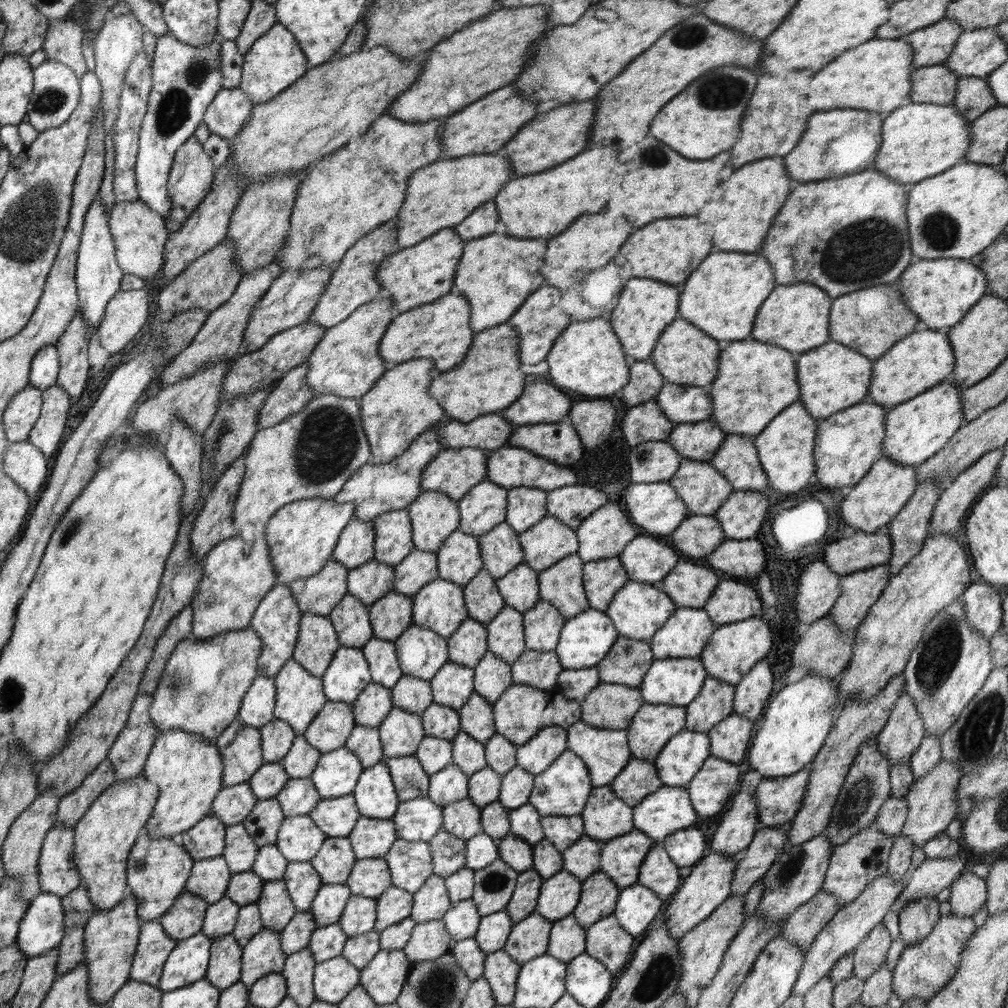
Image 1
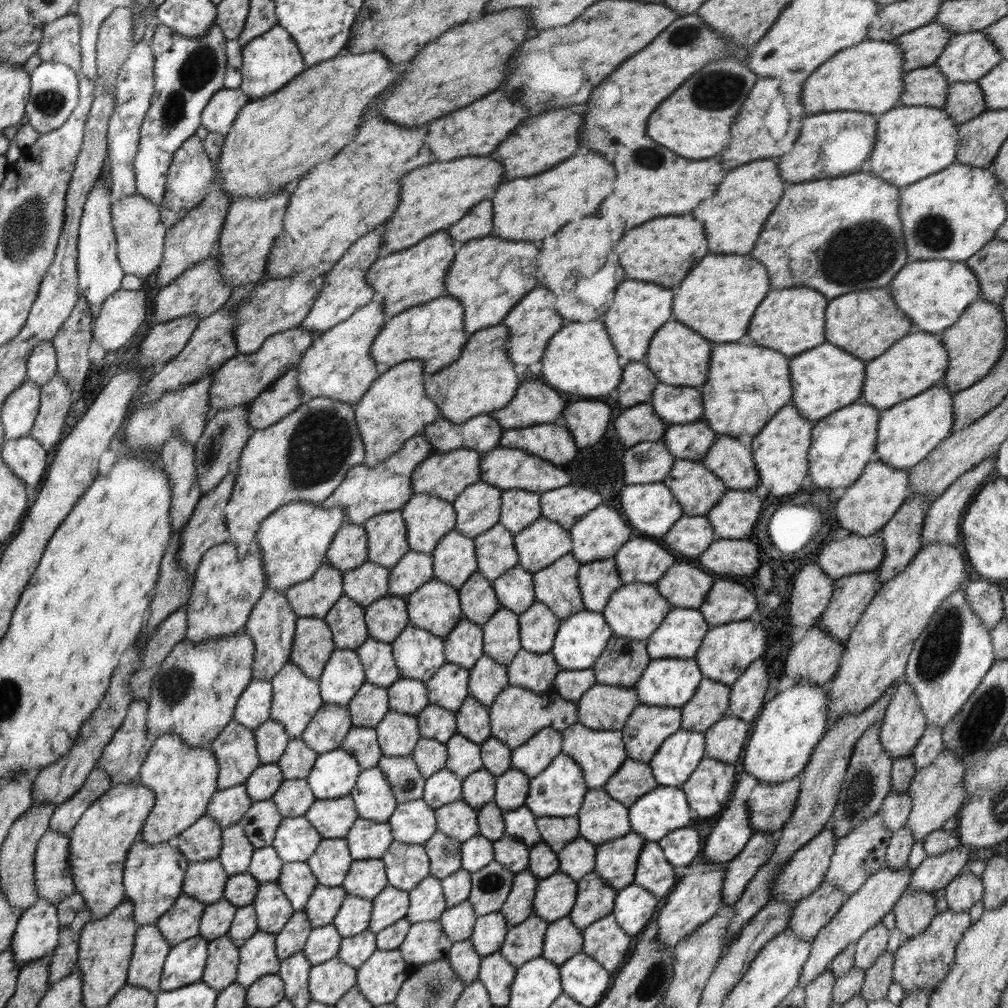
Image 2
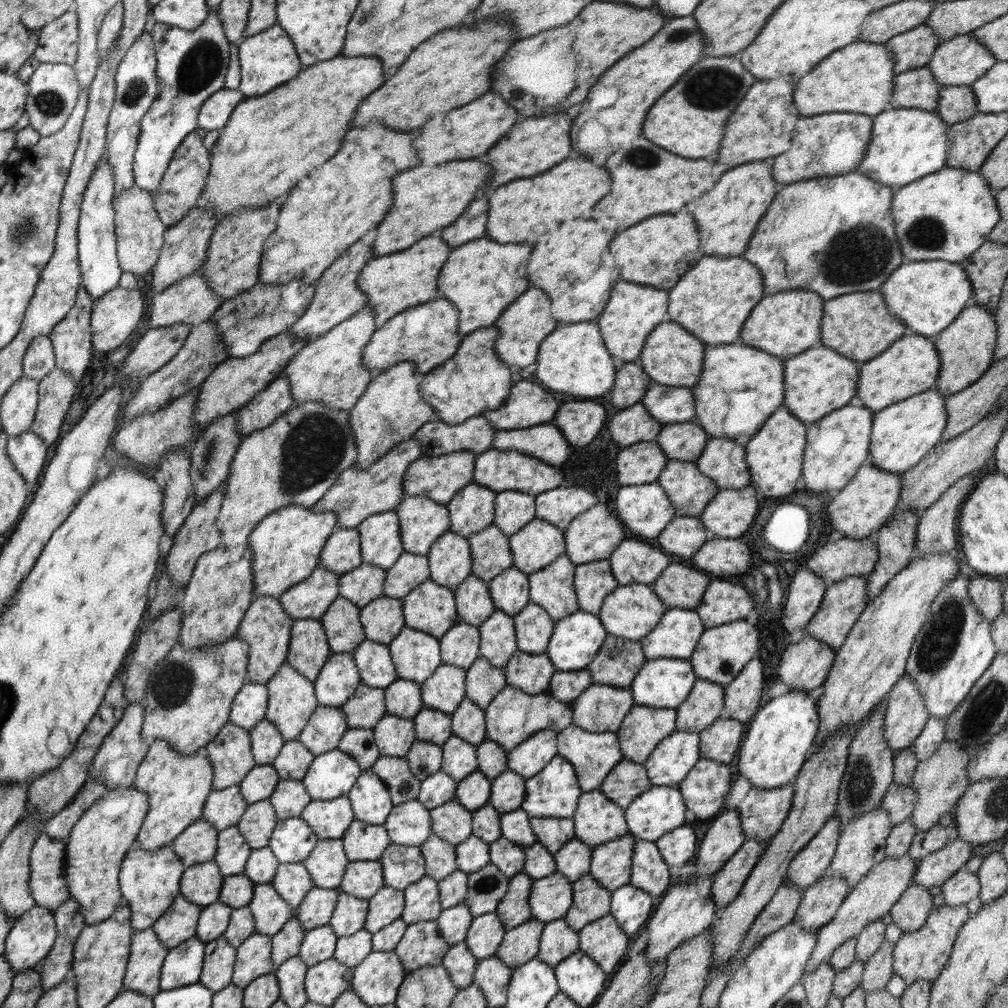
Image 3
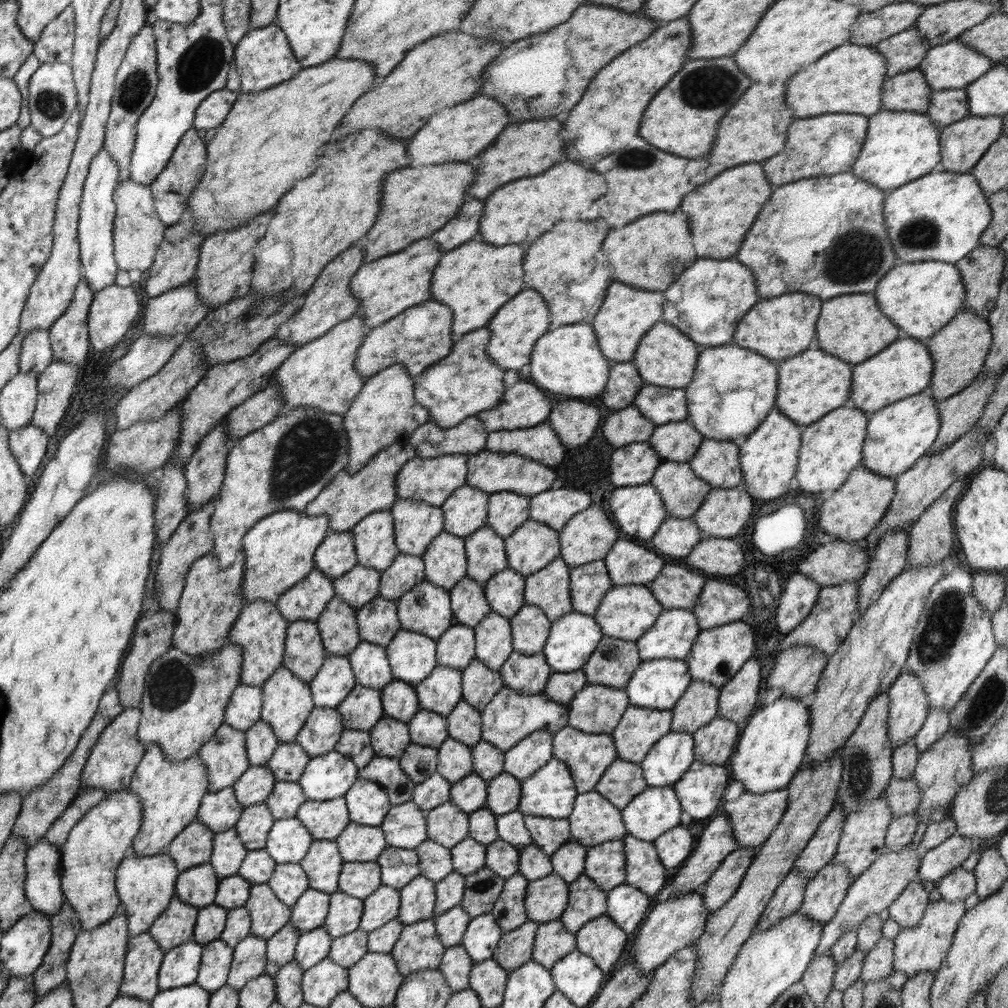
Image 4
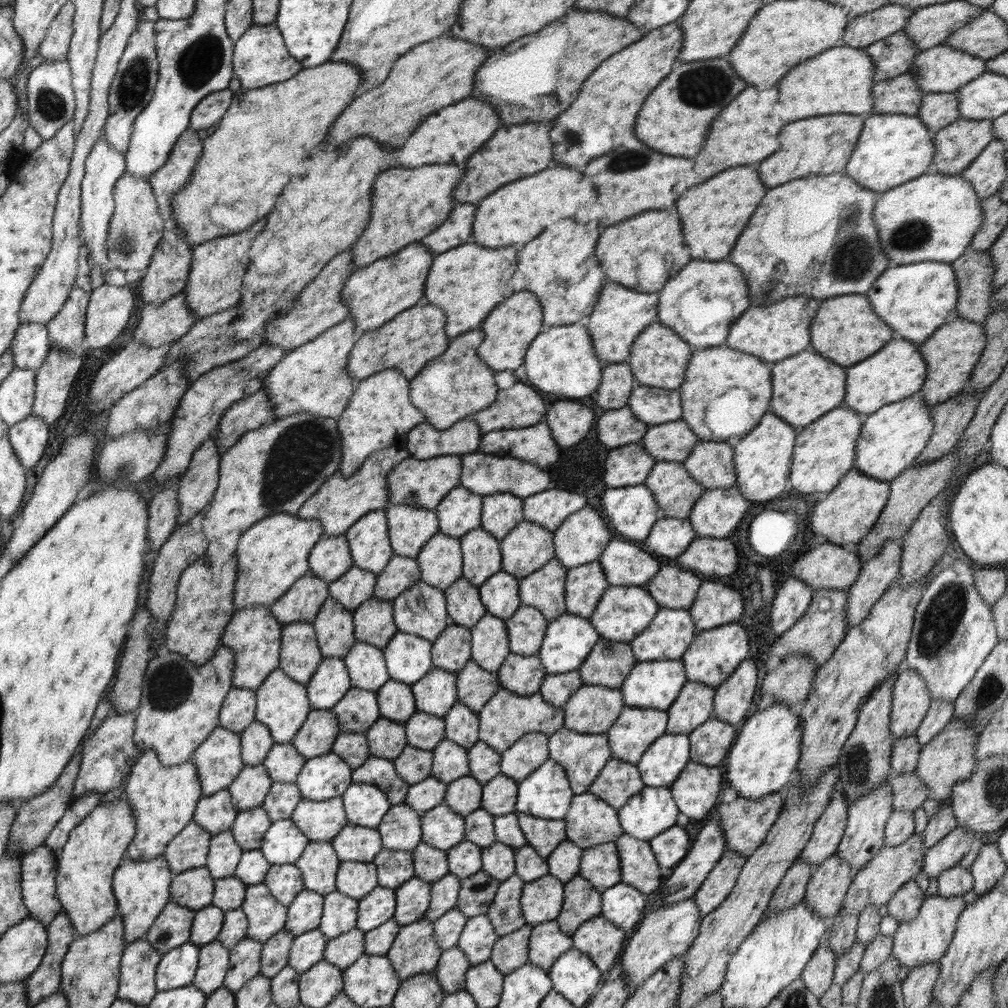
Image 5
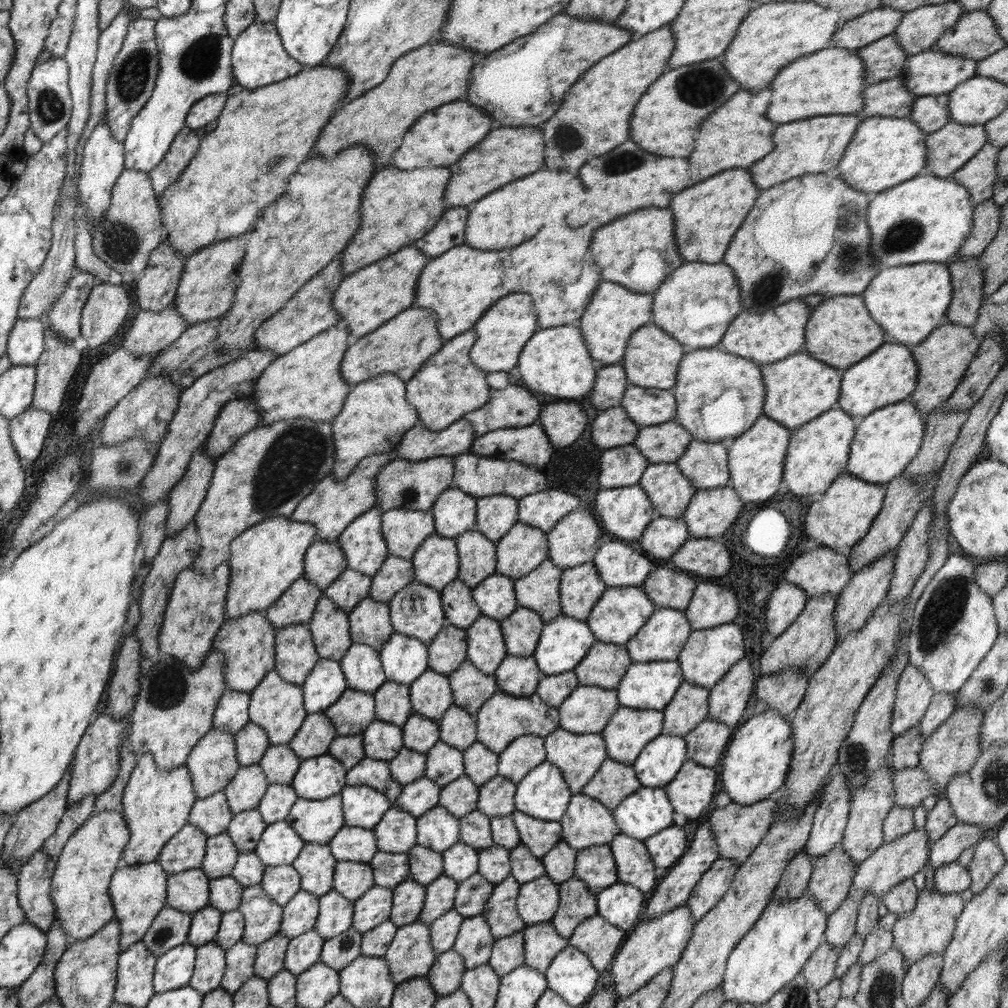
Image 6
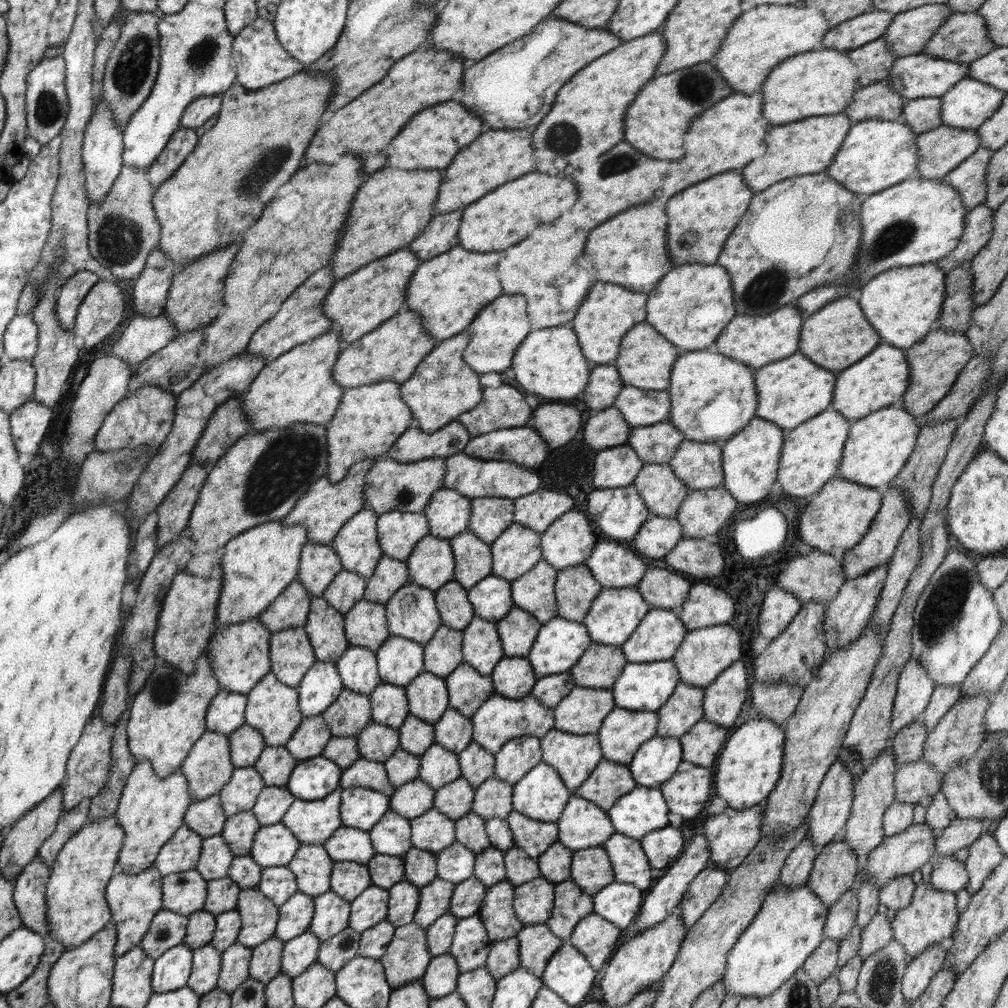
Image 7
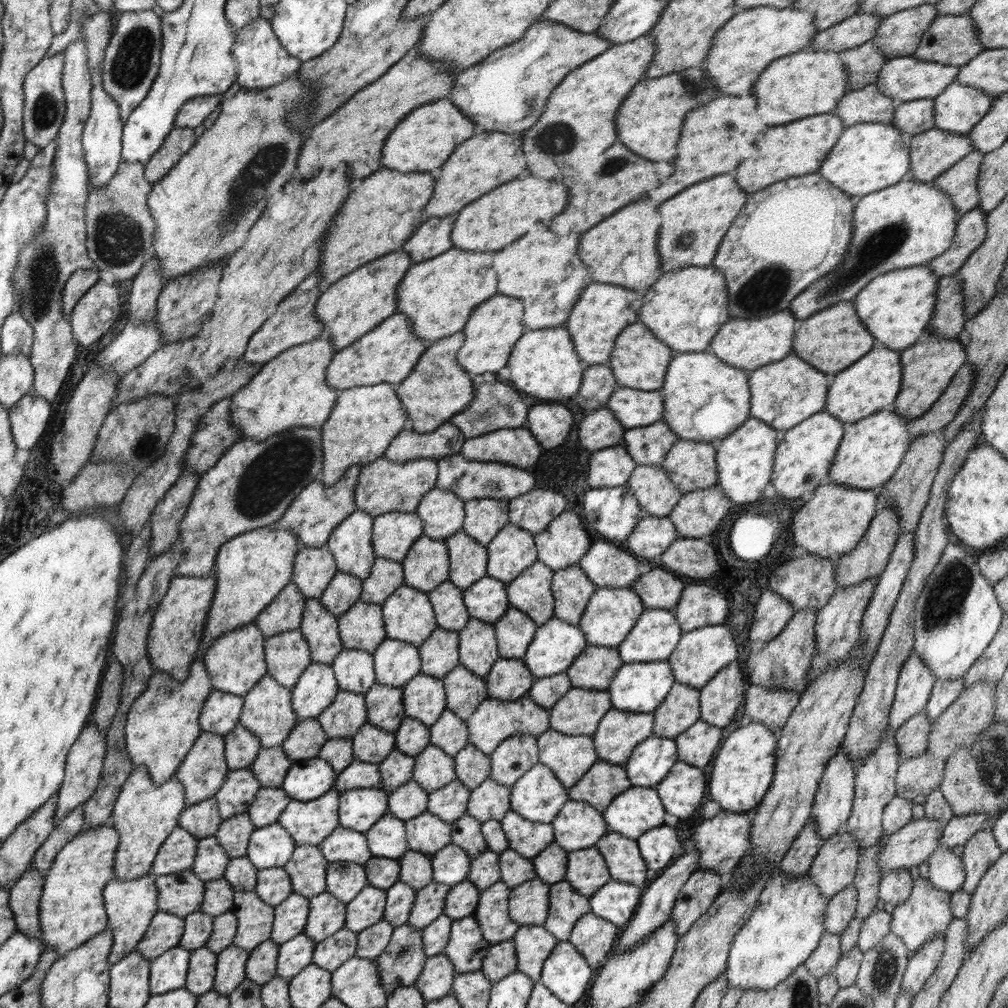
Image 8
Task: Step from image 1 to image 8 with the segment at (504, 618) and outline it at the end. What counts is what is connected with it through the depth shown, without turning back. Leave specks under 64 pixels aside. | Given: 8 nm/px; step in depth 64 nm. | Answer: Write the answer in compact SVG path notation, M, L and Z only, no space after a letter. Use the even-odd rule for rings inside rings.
M471 618L459 632L458 655L460 663L475 676L486 677L494 662L501 657L493 624Z

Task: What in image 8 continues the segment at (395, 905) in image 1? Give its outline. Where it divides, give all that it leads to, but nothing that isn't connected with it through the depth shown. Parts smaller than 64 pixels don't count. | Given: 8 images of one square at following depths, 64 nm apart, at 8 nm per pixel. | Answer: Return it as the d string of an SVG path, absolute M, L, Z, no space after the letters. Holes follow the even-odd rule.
M366 885L346 904L344 927L352 932L362 932L383 919L385 906L386 890Z

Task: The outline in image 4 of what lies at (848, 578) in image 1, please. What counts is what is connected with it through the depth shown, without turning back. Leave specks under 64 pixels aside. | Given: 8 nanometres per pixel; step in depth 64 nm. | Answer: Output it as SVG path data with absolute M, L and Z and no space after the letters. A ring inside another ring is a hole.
M846 582L841 586L826 586L820 590L817 604L812 608L813 612L793 631L786 634L786 639L781 643L781 648L786 650L796 645L812 645L816 651L822 651L824 655L832 655L838 650L842 641L850 633L853 623L860 616L859 582Z

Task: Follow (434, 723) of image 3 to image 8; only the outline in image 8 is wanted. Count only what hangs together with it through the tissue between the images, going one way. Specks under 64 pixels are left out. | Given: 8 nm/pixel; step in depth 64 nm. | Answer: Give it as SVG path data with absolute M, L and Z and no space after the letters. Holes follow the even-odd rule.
M406 717L394 733L394 748L415 757L430 744L430 728L418 719Z

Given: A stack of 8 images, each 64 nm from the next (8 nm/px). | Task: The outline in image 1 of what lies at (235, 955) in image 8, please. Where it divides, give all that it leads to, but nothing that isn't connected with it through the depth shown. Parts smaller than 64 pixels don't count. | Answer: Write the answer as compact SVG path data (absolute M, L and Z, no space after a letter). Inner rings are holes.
M262 929L242 947L240 981L251 987L268 973L280 973L287 955L280 947L280 931Z

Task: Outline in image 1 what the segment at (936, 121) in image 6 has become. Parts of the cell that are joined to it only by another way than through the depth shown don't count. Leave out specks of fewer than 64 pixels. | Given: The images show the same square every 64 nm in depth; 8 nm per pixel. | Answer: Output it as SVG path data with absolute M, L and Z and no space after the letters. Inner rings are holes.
M959 78L958 93L952 104L971 123L984 111L998 106L994 92L982 78Z

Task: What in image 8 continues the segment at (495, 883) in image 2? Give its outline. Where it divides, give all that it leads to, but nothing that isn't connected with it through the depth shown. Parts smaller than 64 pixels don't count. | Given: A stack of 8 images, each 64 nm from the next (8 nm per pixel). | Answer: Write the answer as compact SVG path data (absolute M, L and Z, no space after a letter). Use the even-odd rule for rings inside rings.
M463 880L448 890L443 913L451 919L474 915L478 900L480 900L480 889L472 881Z

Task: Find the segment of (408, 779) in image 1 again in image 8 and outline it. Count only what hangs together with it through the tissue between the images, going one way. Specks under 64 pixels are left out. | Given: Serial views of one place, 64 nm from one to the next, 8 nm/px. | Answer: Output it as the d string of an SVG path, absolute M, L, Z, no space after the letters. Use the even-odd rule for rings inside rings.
M355 758L350 766L337 774L334 789L338 792L356 788L382 790L382 775L380 775L380 765L378 763L367 763Z

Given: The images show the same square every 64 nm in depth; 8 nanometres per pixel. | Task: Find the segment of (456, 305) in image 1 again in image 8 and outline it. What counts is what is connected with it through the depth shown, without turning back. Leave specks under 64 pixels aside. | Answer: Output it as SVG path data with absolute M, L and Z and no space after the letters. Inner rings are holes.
M393 313L359 340L332 356L332 362L326 368L326 383L338 390L380 383L396 385L411 374L426 348L423 341L412 333L412 321L408 315Z

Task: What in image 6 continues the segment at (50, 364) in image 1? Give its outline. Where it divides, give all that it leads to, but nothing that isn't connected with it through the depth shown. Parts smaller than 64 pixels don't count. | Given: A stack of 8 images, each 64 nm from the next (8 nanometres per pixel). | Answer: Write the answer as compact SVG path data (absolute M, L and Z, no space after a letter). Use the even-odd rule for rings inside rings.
M16 318L10 330L6 354L16 366L36 366L44 352L44 322L38 318Z

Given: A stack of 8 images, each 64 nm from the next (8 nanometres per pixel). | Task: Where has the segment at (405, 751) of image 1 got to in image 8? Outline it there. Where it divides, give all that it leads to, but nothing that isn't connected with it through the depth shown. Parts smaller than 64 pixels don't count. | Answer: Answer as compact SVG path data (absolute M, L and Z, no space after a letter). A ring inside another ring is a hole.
M364 724L352 739L354 758L367 763L380 763L394 750L396 737L386 729Z

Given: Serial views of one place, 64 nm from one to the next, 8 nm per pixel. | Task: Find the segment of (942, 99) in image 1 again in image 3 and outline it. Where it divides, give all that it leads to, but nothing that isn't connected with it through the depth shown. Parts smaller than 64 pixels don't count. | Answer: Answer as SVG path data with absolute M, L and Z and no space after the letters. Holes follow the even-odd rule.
M921 67L902 72L895 77L889 108L934 111L939 106L941 87L929 68Z

